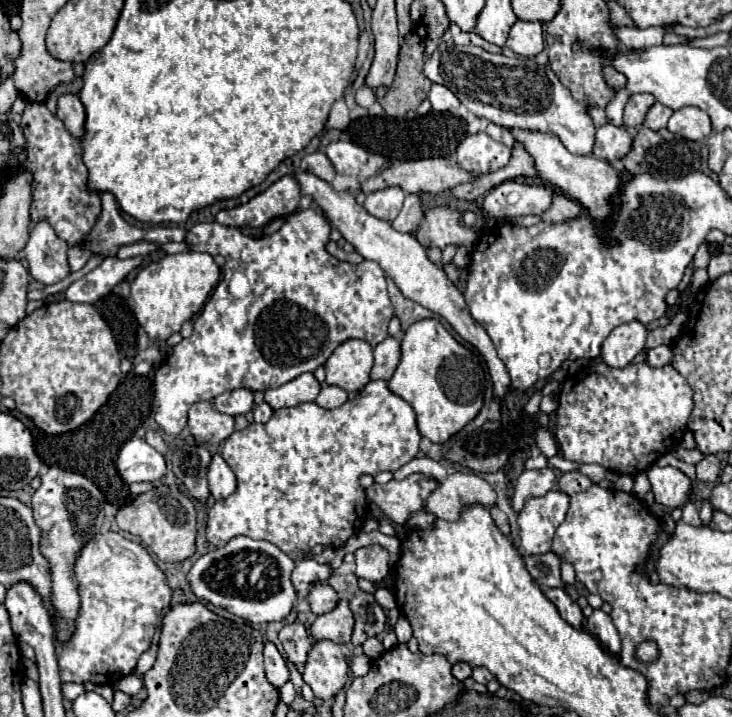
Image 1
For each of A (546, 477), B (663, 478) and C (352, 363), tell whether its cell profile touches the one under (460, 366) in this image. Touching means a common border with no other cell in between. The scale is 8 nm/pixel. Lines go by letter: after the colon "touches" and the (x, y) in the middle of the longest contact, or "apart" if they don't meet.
A: apart
B: apart
C: apart

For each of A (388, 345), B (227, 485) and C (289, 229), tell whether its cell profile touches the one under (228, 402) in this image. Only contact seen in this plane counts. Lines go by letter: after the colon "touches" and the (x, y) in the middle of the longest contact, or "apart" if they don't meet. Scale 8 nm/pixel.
A: apart
B: apart
C: touches (232, 390)

